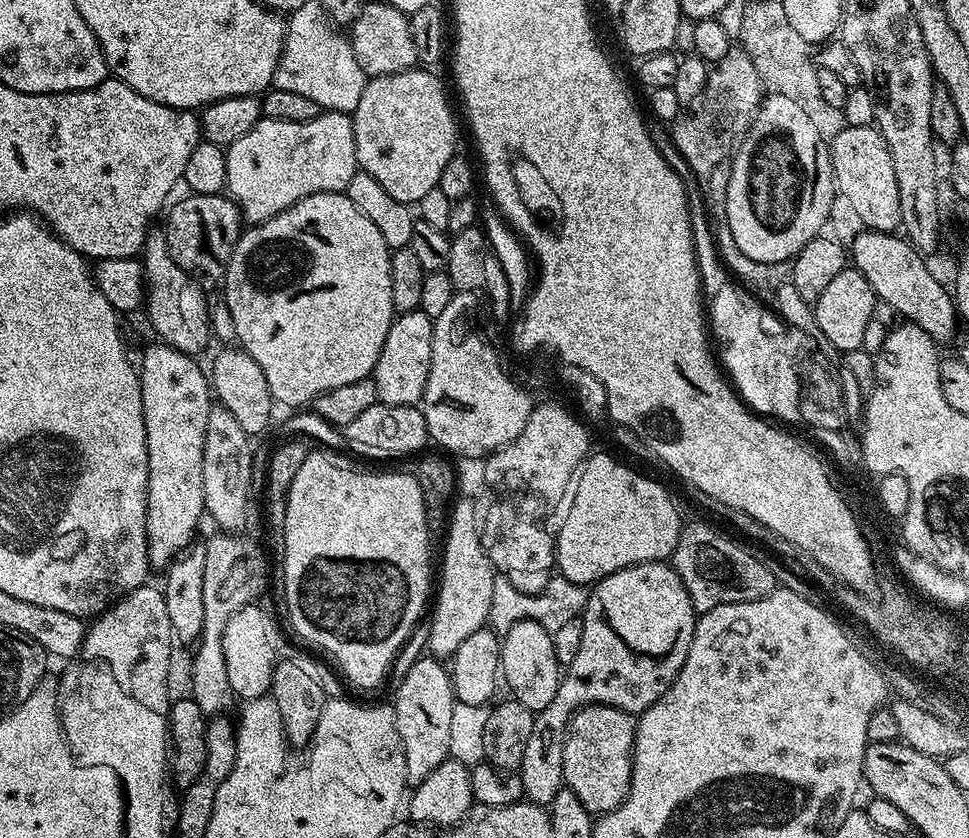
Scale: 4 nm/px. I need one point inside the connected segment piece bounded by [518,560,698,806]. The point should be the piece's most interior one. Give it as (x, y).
(638, 622)

